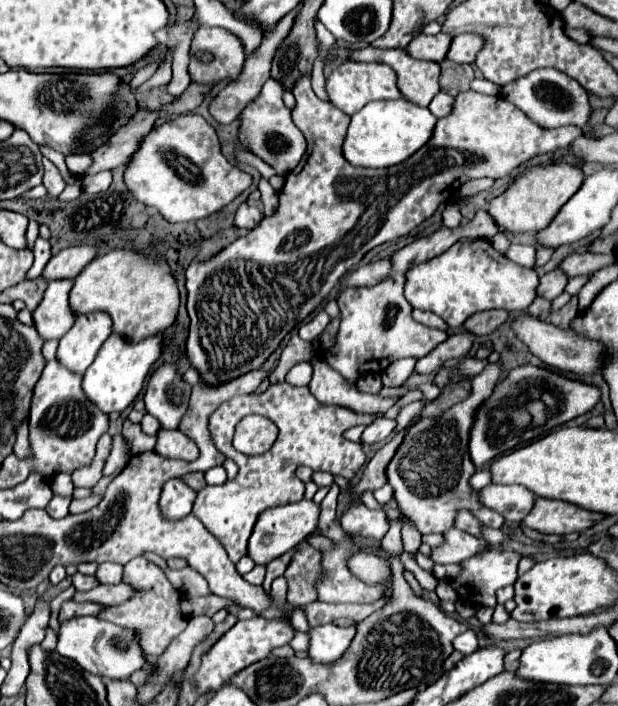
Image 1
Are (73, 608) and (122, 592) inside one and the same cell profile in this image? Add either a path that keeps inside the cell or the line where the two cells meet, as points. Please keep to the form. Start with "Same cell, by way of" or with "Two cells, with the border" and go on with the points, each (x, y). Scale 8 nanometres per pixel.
Two cells, with the border (74, 597), (74, 600), (77, 601), (91, 601), (91, 603), (103, 604), (107, 607)

